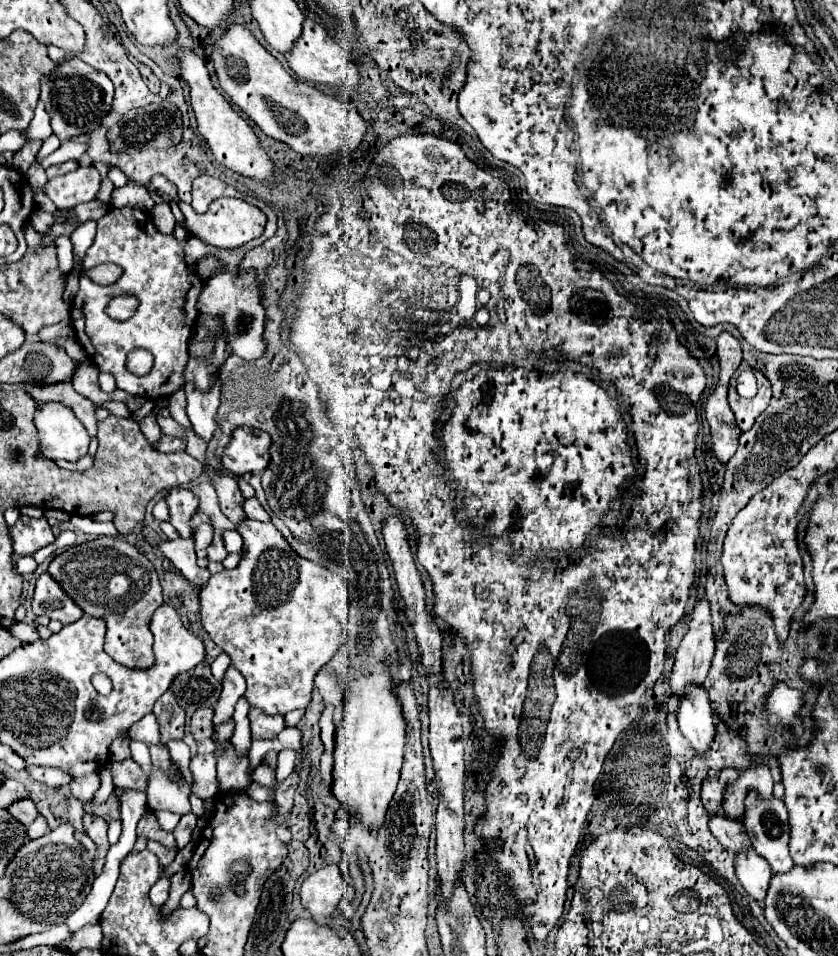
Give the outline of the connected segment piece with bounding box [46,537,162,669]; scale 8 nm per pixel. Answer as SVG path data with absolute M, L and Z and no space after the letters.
M98 537L56 555L46 569L64 593L86 613L102 617L108 625L104 651L126 667L146 669L154 663L148 621L162 605L162 587L152 563L122 537Z

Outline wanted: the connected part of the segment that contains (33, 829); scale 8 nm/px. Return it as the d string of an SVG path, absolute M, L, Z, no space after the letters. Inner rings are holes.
M41 814L37 816L35 821L27 827L28 839L36 839L46 833L46 829L49 827L45 817Z

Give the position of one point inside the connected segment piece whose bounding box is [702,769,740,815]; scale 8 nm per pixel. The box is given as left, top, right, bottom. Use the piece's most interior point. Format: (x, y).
(712, 789)

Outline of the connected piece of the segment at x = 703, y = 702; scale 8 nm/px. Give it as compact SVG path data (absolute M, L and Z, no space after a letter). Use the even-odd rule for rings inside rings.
M688 687L678 707L678 725L686 741L696 753L704 755L712 749L716 737L716 719L710 711L704 687Z

